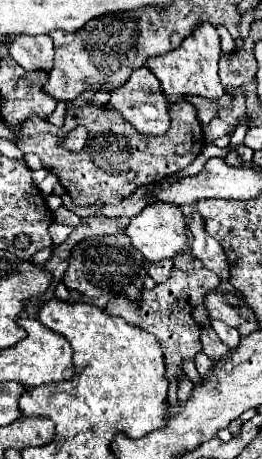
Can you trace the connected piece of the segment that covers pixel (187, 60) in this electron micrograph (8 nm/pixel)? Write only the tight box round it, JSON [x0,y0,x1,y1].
[148,23,224,103]

